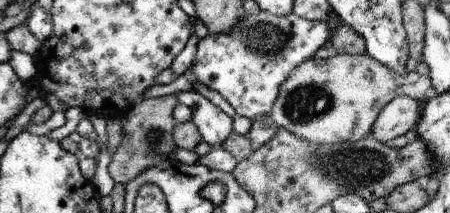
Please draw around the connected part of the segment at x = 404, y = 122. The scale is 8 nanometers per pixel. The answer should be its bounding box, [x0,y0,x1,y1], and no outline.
[371,95,422,143]

